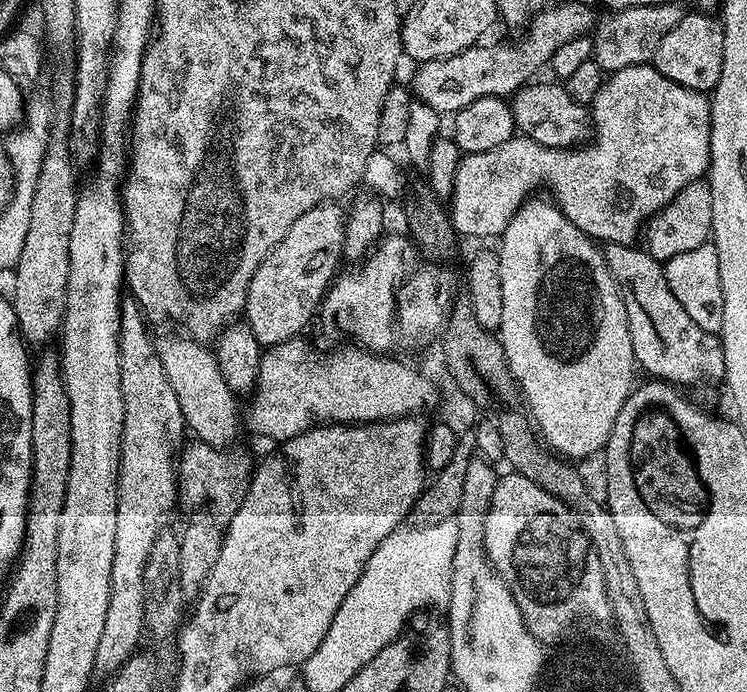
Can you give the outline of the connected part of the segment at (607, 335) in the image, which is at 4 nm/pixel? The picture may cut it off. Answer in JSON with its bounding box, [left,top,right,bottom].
[498,199,638,459]

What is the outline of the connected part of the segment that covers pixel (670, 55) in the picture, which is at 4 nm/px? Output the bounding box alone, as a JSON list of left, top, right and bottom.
[651,10,724,94]

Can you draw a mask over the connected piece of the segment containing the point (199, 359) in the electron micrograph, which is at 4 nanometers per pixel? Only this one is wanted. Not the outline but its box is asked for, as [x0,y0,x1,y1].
[156,334,242,448]

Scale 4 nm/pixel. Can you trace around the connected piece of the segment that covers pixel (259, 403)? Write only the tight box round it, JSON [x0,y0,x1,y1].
[246,338,438,442]

